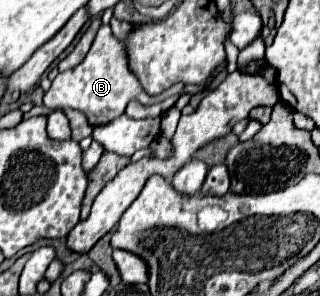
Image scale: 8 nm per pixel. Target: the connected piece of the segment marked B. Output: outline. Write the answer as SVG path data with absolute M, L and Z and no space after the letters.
M105 24L99 28L85 60L79 66L57 74L51 88L45 92L43 104L51 110L75 108L87 116L91 126L103 126L113 118L121 116L125 112L125 106L131 100L137 100L147 106L147 104L161 102L169 96L179 96L181 92L183 92L181 84L175 84L173 88L161 92L159 96L149 96L147 92L143 92L143 88L139 86L139 80L129 72L129 68L125 68L125 48L121 48L121 42L111 34L111 26Z

